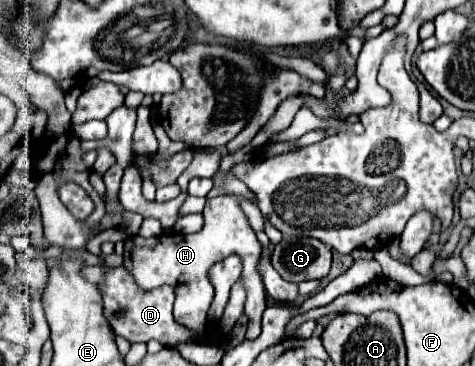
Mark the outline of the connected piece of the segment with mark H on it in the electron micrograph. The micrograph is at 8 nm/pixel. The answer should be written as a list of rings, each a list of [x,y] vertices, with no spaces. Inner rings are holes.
[[[237,196],[209,198],[203,212],[205,212],[205,226],[197,234],[169,232],[169,234],[161,234],[157,238],[143,238],[143,236],[127,238],[125,252],[123,252],[123,258],[125,258],[123,266],[133,274],[135,282],[143,290],[151,290],[161,284],[173,286],[175,294],[177,294],[177,302],[173,308],[175,320],[191,330],[203,330],[203,326],[207,326],[207,310],[214,297],[214,287],[207,278],[209,268],[215,262],[225,260],[231,254],[241,256],[241,260],[243,260],[241,282],[247,290],[245,314],[249,316],[249,328],[247,328],[245,338],[255,340],[261,334],[261,316],[267,308],[263,280],[257,272],[257,264],[261,258],[261,244],[259,244],[255,232],[249,228],[249,222],[237,202]]]

